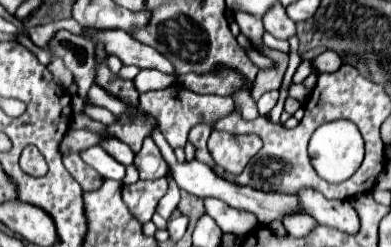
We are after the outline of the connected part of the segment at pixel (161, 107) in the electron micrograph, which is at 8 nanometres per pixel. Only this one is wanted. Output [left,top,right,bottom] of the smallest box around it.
[140,85,234,149]

